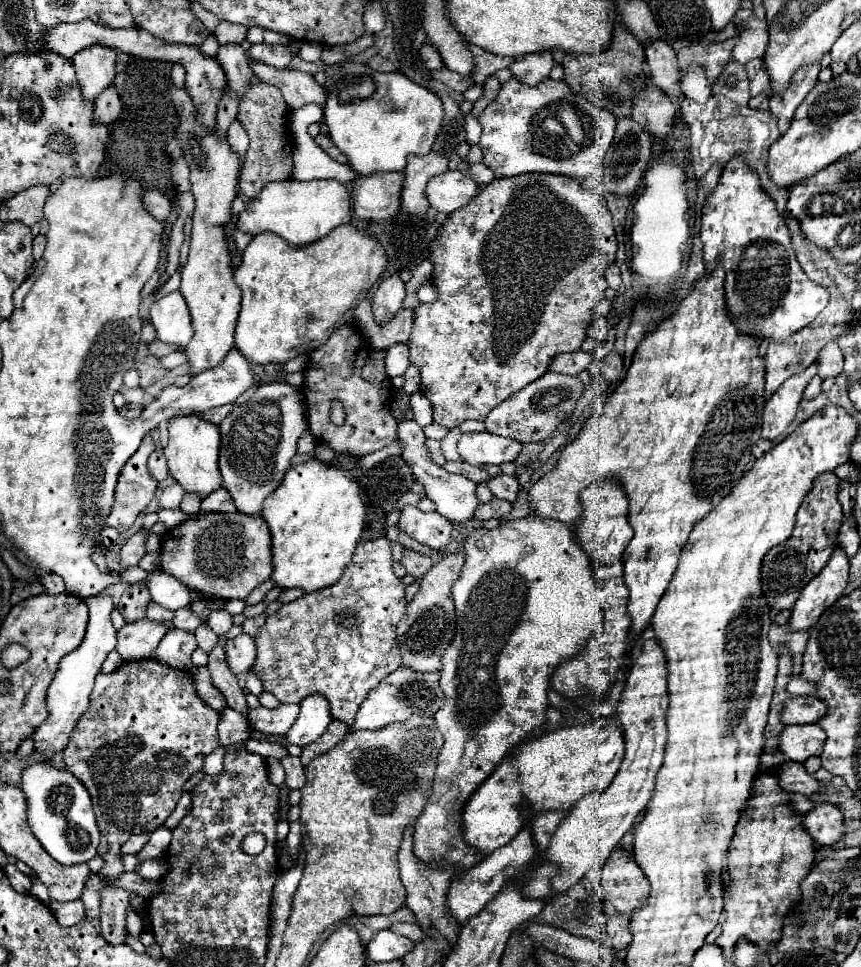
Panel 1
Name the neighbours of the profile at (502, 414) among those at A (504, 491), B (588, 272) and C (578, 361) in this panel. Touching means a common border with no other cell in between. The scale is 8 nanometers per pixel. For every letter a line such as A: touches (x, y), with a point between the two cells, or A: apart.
A: apart
B: touches (513, 393)
C: touches (561, 373)

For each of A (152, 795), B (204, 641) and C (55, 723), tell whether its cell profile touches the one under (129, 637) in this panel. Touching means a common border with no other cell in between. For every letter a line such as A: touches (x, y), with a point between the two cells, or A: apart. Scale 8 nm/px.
A: touches (140, 659)
B: apart
C: touches (115, 640)

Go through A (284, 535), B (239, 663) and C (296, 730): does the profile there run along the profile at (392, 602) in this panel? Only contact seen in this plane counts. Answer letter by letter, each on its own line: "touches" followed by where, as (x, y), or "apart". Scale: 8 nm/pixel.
A: touches (340, 576)
B: touches (256, 653)
C: touches (325, 700)

